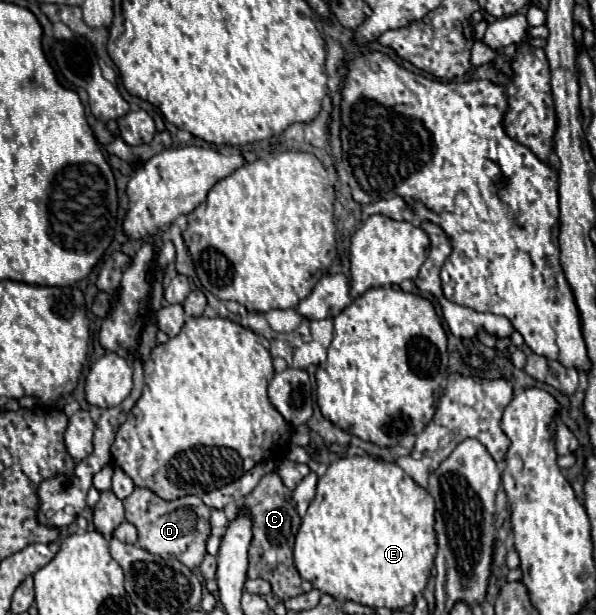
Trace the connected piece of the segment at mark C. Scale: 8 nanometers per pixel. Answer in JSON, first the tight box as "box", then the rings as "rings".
{"box":[240,473,302,599],"rings":[[[268,473],[260,479],[256,489],[240,503],[240,509],[248,509],[252,513],[252,565],[248,567],[248,579],[266,579],[272,585],[272,593],[280,599],[290,599],[300,593],[302,577],[294,565],[294,537],[300,527],[300,515],[292,505],[292,491],[282,483],[276,473]]]}

